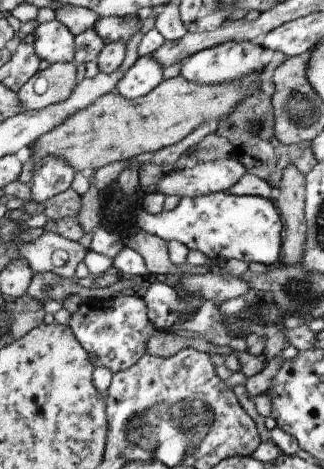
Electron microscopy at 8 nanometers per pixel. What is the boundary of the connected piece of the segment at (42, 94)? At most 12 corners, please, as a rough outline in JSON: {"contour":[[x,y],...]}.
{"contour":[[73,62],[49,64],[16,93],[24,112],[65,101]]}

